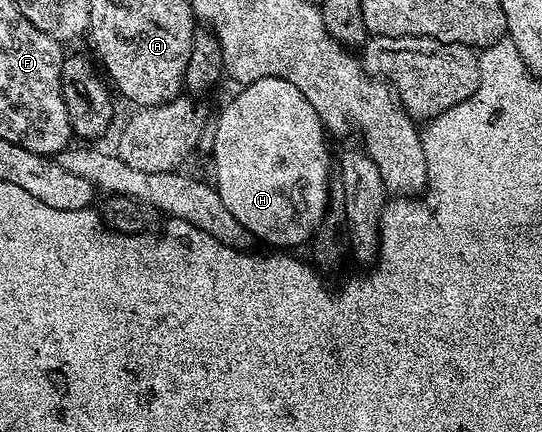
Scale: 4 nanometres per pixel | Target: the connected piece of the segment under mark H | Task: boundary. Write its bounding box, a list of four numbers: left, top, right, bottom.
[212,78,330,248]

